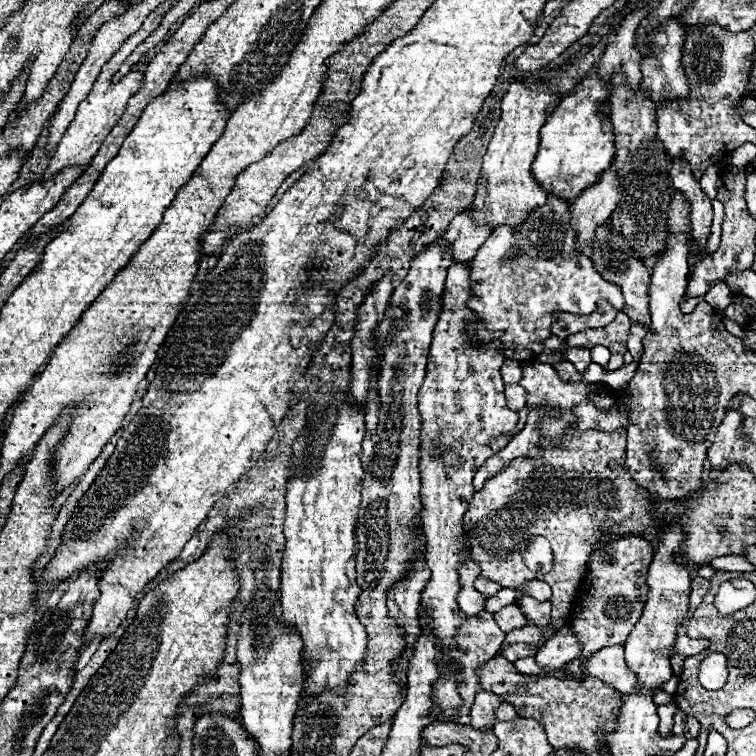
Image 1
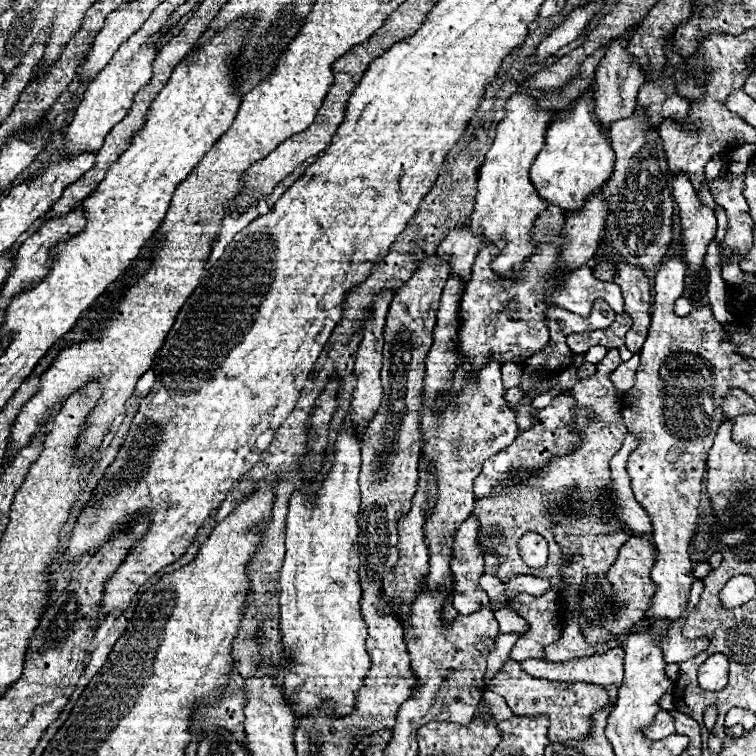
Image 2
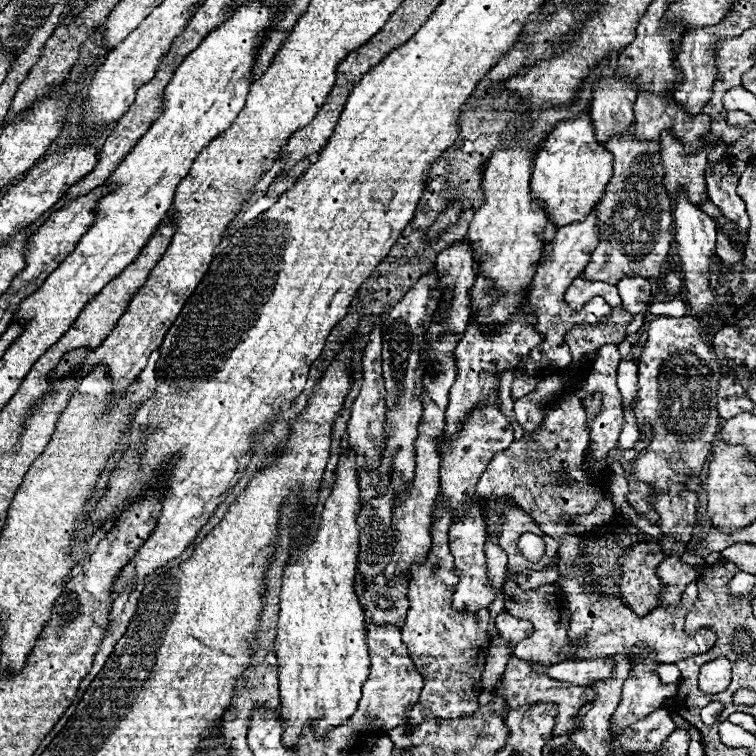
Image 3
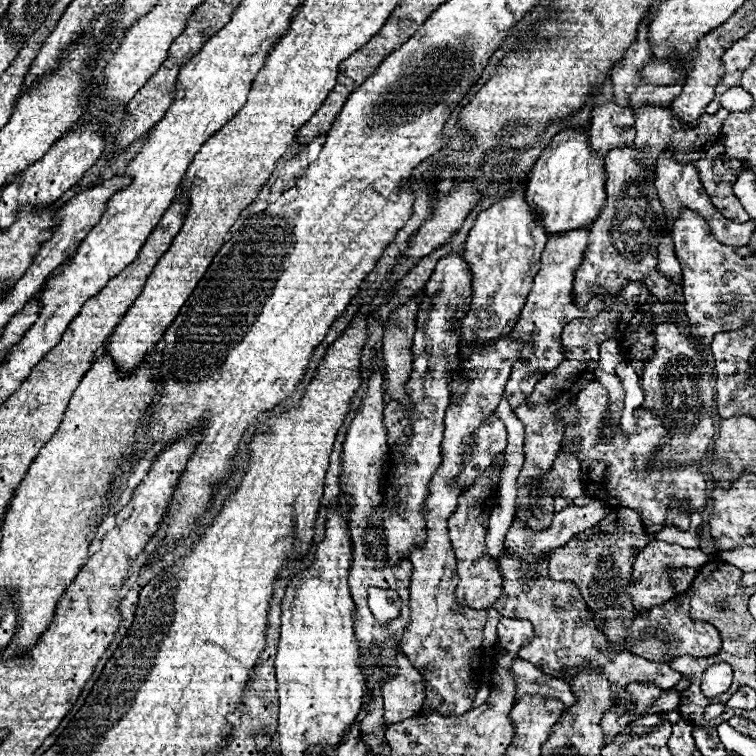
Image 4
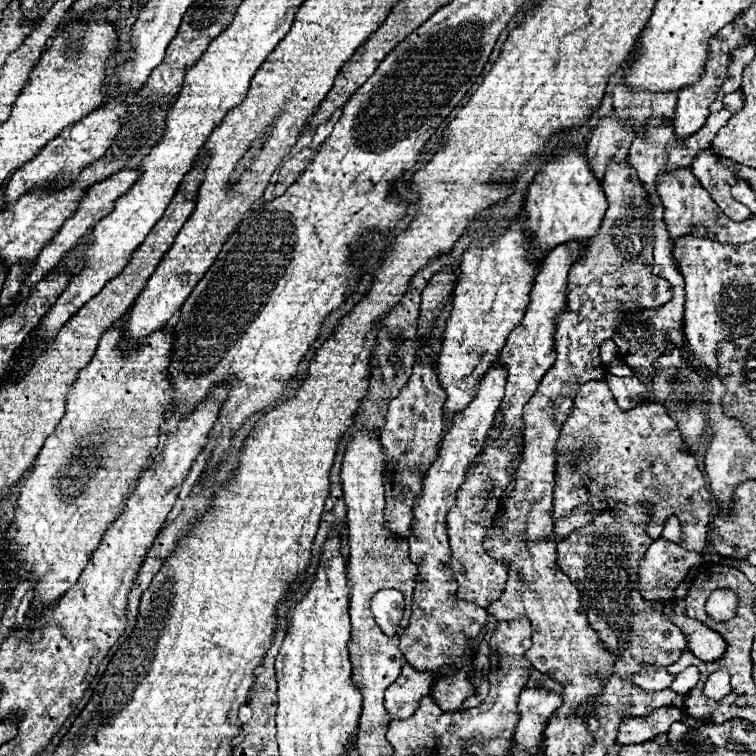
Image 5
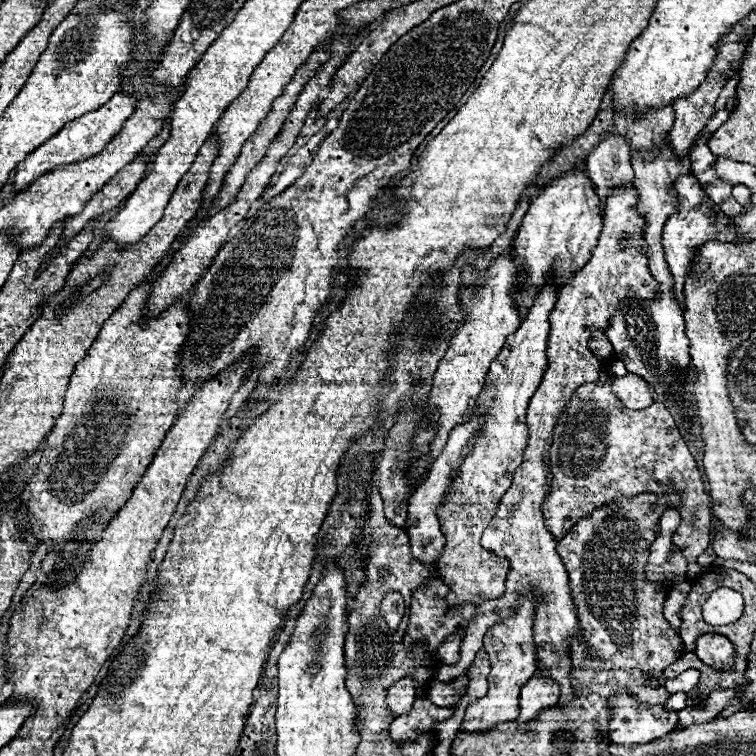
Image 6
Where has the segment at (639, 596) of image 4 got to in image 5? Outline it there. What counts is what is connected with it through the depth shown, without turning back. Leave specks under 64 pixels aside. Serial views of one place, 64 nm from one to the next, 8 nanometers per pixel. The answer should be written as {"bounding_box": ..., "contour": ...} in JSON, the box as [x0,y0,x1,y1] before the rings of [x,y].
{"bounding_box":[640,538,702,602],"contour":[[[666,538],[654,540],[648,546],[646,556],[640,562],[640,590],[642,590],[642,596],[646,600],[662,598],[662,602],[668,602],[674,596],[674,588],[680,582],[684,582],[684,578],[686,578],[686,574],[692,566],[702,566],[702,554],[688,552],[682,546],[678,546],[676,542],[670,542]]]}

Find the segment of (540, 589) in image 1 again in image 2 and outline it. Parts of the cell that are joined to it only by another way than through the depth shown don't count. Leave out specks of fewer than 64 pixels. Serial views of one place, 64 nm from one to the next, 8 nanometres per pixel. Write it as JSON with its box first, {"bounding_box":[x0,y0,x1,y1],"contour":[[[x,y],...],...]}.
{"bounding_box":[506,576,550,598],"contour":[[[538,576],[512,578],[506,584],[506,596],[512,598],[518,592],[526,592],[526,594],[532,594],[532,596],[542,596],[548,590],[548,584],[550,584],[550,580],[544,580],[544,578],[538,578]]]}

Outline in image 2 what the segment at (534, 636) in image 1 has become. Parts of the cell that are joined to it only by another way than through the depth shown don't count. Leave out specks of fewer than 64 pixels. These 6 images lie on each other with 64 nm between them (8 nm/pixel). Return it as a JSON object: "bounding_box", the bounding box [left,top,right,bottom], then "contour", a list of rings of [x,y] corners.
{"bounding_box":[484,634,520,688],"contour":[[[500,634],[496,640],[494,640],[494,646],[488,654],[488,668],[486,668],[486,674],[484,674],[484,686],[488,688],[490,686],[490,678],[494,678],[494,674],[504,666],[504,662],[508,660],[508,654],[514,646],[514,642],[518,640],[520,636],[516,634]]]}

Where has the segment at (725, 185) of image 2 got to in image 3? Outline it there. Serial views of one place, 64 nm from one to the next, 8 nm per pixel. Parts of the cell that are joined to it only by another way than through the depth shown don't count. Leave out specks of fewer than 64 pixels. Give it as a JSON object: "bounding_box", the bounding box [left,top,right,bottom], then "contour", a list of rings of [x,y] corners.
{"bounding_box":[706,158,750,230],"contour":[[[722,158],[714,166],[706,164],[706,190],[708,198],[716,204],[724,218],[736,222],[740,230],[748,230],[750,220],[742,198],[736,194],[738,176],[748,164],[738,158]]]}

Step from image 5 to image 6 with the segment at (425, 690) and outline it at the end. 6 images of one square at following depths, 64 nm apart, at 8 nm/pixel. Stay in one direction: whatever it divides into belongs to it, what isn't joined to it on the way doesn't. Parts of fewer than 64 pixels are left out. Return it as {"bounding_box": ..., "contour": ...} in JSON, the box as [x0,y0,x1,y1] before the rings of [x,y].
{"bounding_box":[386,678,416,716],"contour":[[[402,678],[388,690],[386,702],[388,702],[388,706],[390,706],[390,710],[394,714],[402,716],[402,714],[410,712],[414,698],[416,698],[416,694],[414,694],[414,680],[412,678]]]}

